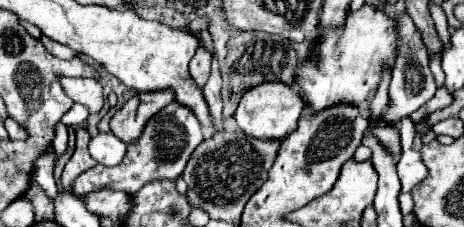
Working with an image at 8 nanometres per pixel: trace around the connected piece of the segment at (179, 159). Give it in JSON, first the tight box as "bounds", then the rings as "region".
{"bounds":[73,102,203,194],"region":[[[177,102],[167,104],[161,112],[157,112],[153,116],[153,120],[149,120],[149,124],[145,124],[141,136],[137,140],[133,140],[133,144],[127,144],[127,154],[117,166],[111,166],[111,168],[101,166],[101,164],[93,166],[91,170],[83,172],[73,182],[73,192],[89,194],[89,192],[97,192],[101,188],[109,188],[109,190],[121,190],[127,194],[135,194],[147,182],[153,182],[153,180],[173,180],[175,182],[181,176],[191,152],[201,142],[203,142],[201,124],[193,116],[193,112]]]}

